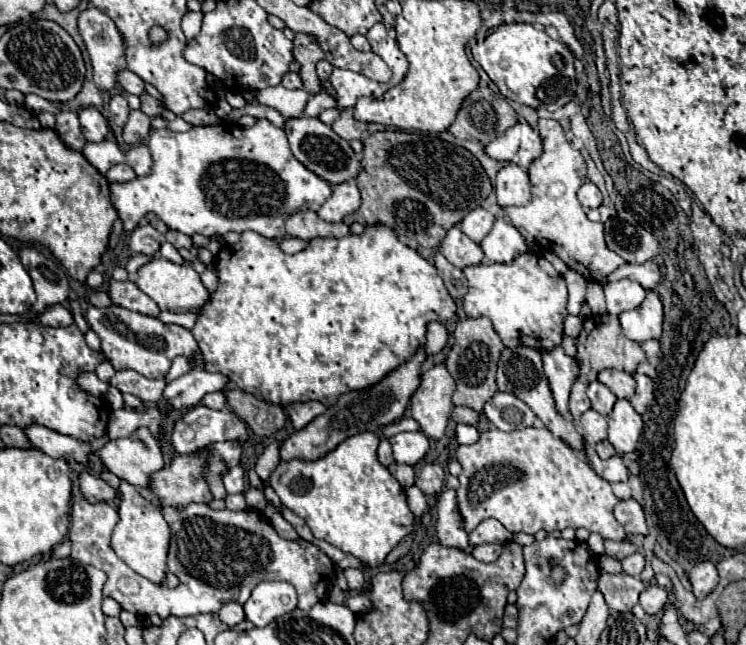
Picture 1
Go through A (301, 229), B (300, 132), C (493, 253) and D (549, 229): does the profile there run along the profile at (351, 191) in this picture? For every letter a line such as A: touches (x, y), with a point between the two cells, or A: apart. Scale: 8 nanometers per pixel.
A: touches (325, 220)
B: touches (344, 181)
C: apart
D: apart

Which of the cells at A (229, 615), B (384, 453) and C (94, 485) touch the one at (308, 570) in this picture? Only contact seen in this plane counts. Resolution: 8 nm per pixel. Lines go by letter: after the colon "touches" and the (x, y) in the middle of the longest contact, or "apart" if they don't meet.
A: touches (230, 601)
B: apart
C: touches (96, 502)

